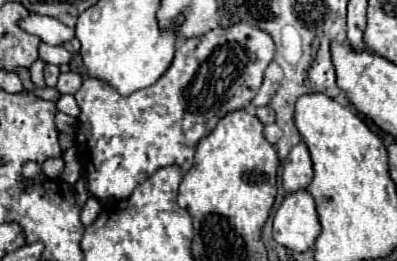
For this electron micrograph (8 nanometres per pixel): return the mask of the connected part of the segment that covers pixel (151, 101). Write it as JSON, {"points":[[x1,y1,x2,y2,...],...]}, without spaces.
{"points":[[236,23,232,27,218,27,200,37,190,37,182,45,176,47,174,59,164,75,150,87,138,89,128,97,120,97,110,85,98,79,84,79,80,91,74,95,80,107,78,115,78,131,76,131,76,153,78,161,88,175,88,189,98,199,124,199,130,197,134,187,142,183,154,171,180,165,188,171,194,163,194,151,202,137,206,137,228,111,244,109,256,95,262,85,264,71,268,63,274,59,274,41,272,37,252,27,250,23]]}

